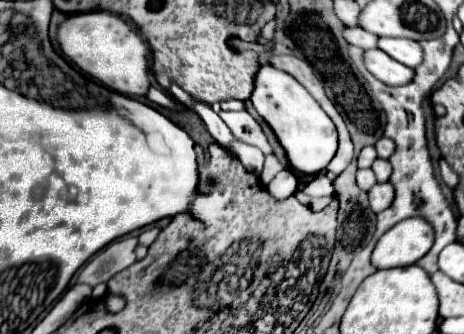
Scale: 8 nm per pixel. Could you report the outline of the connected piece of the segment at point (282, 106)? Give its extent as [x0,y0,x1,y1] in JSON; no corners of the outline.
[255,66,337,174]

